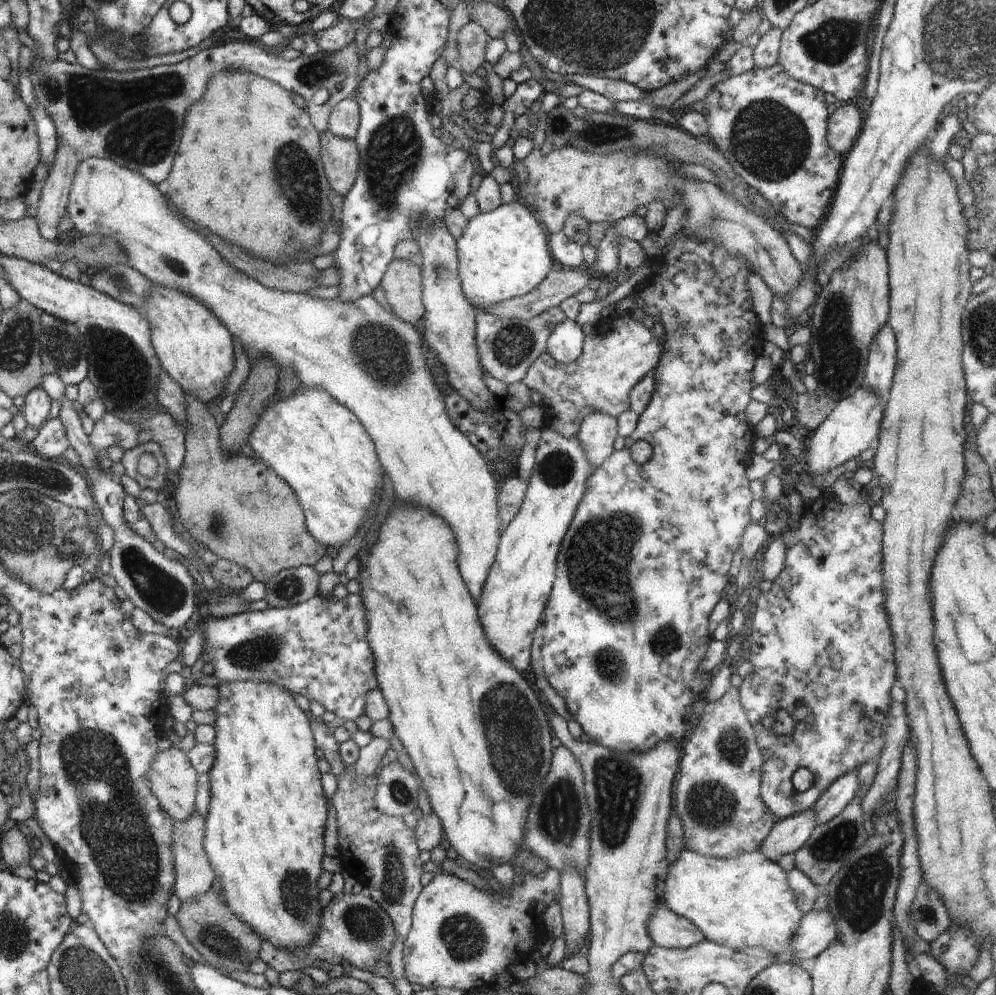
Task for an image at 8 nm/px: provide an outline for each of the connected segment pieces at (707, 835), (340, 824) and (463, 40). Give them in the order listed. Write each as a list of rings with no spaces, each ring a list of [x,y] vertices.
[[[730,685],[722,698],[704,701],[697,723],[679,747],[684,755],[676,782],[675,812],[683,826],[685,848],[721,859],[758,851],[779,818],[761,797],[763,754],[742,706],[739,689]]]
[[[353,766],[346,767],[338,781],[338,790],[334,793],[332,806],[336,810],[337,831],[339,842],[339,855],[344,870],[348,871],[351,876],[355,877],[379,905],[384,912],[392,919],[395,926],[396,938],[391,946],[387,963],[392,968],[394,978],[405,978],[405,966],[403,963],[403,946],[406,935],[410,932],[412,924],[413,908],[420,892],[422,884],[422,862],[420,861],[421,850],[418,848],[415,831],[406,828],[403,819],[394,818],[381,813],[375,807],[375,788],[377,785],[377,774],[365,777],[363,781],[355,780]]]
[[[469,21],[457,34],[458,66],[467,74],[475,72],[485,60],[486,43],[490,40],[488,33],[475,22]]]

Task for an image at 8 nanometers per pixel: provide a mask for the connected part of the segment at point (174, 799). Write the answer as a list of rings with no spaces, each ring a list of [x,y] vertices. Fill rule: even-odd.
[[[171,746],[169,749],[158,751],[155,760],[151,762],[149,772],[149,787],[152,794],[160,801],[162,808],[173,818],[174,821],[186,820],[196,812],[196,788],[198,788],[199,774],[191,765],[187,753]]]

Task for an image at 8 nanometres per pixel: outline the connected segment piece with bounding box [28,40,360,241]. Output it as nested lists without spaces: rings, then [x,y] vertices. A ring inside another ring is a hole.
[[[247,40],[244,43],[234,42],[229,45],[208,47],[176,64],[130,71],[88,70],[78,62],[70,64],[56,59],[49,63],[35,56],[28,70],[28,78],[32,82],[33,93],[39,99],[39,103],[51,116],[58,141],[54,162],[49,168],[49,175],[43,180],[39,202],[35,208],[37,213],[34,220],[40,236],[47,241],[56,240],[58,224],[67,213],[67,202],[76,169],[87,158],[110,159],[120,166],[139,172],[157,186],[164,184],[164,180],[172,170],[172,160],[180,146],[180,126],[184,124],[184,112],[188,108],[188,100],[190,104],[196,102],[204,94],[204,84],[215,77],[216,73],[228,69],[246,71],[273,80],[289,93],[300,94],[307,103],[306,111],[314,128],[321,133],[329,128],[329,116],[336,105],[348,99],[352,92],[356,92],[359,85],[358,66],[360,61],[355,41],[333,53],[319,50],[315,55],[308,56],[302,53],[295,59],[287,60],[269,54],[268,48],[261,43]]]

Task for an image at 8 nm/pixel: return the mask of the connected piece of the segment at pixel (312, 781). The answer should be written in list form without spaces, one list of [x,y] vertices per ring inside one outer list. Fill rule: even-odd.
[[[228,681],[227,683],[220,683],[216,686],[218,693],[217,703],[214,708],[216,712],[216,719],[214,720],[212,726],[215,730],[215,739],[213,742],[213,747],[215,748],[215,759],[212,763],[211,769],[208,771],[210,777],[210,805],[208,808],[208,814],[205,817],[205,833],[204,833],[204,850],[209,858],[209,863],[213,866],[213,871],[215,872],[216,880],[219,882],[218,886],[223,890],[222,900],[224,904],[230,907],[230,910],[236,914],[236,916],[243,920],[245,923],[249,924],[249,927],[252,927],[253,931],[256,931],[260,938],[267,940],[270,944],[273,944],[273,947],[284,947],[284,948],[294,948],[294,947],[307,947],[312,939],[315,939],[315,936],[318,935],[319,926],[321,925],[321,914],[323,913],[323,908],[318,902],[318,892],[319,888],[317,887],[318,879],[320,878],[320,873],[322,872],[322,857],[324,856],[324,824],[326,822],[326,797],[322,788],[321,776],[322,774],[318,771],[318,759],[314,755],[316,752],[316,743],[315,738],[312,732],[312,727],[309,722],[309,718],[306,717],[306,713],[296,705],[296,701],[292,698],[291,692],[284,687],[266,682],[266,681]]]

